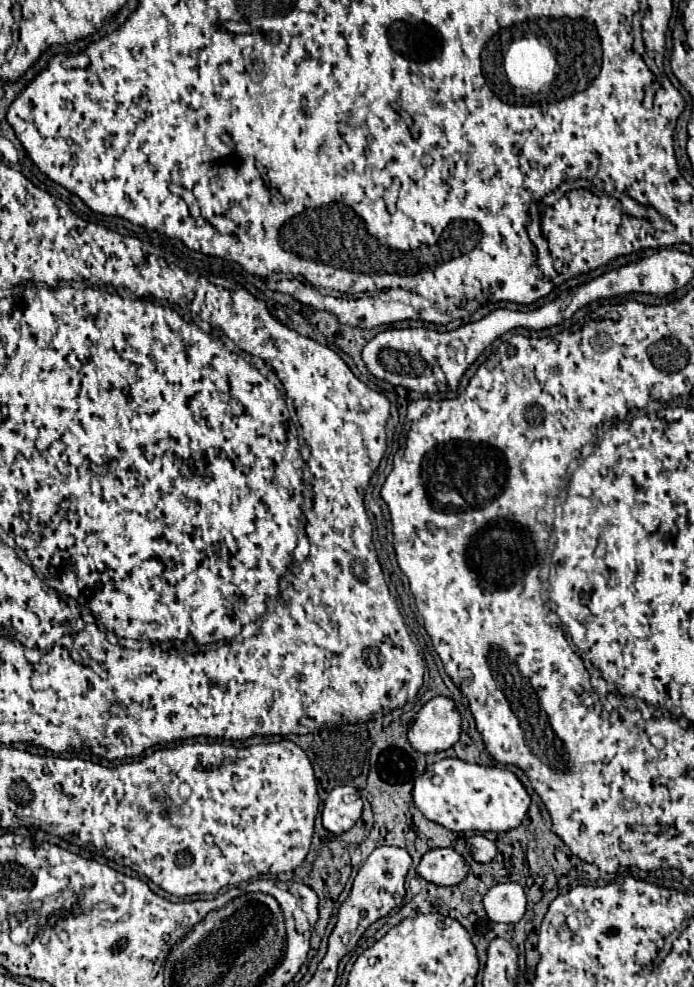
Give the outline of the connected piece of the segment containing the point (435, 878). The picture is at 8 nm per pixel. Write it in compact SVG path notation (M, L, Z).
M453 848L429 850L417 866L417 874L421 878L439 886L455 886L467 876L467 872L469 866L465 858Z

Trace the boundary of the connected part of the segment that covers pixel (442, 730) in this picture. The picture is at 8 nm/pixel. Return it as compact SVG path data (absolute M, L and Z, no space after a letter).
M437 696L433 700L429 700L425 706L421 706L421 710L415 714L413 726L407 732L409 744L417 752L423 752L423 754L441 752L441 750L451 748L459 740L459 734L461 734L461 716L459 716L453 700L445 698L445 696Z

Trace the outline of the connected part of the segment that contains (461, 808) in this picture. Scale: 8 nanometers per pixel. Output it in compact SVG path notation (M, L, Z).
M445 758L427 766L413 786L413 800L427 820L455 832L511 830L521 824L531 802L529 794L513 772L495 766L467 764L459 758Z

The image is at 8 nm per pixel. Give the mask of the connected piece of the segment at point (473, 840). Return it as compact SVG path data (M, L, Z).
M483 834L471 836L471 838L467 840L467 846L469 846L471 856L473 856L475 862L483 862L483 864L485 864L485 862L491 862L491 860L495 858L495 854L497 854L495 842L487 840Z

